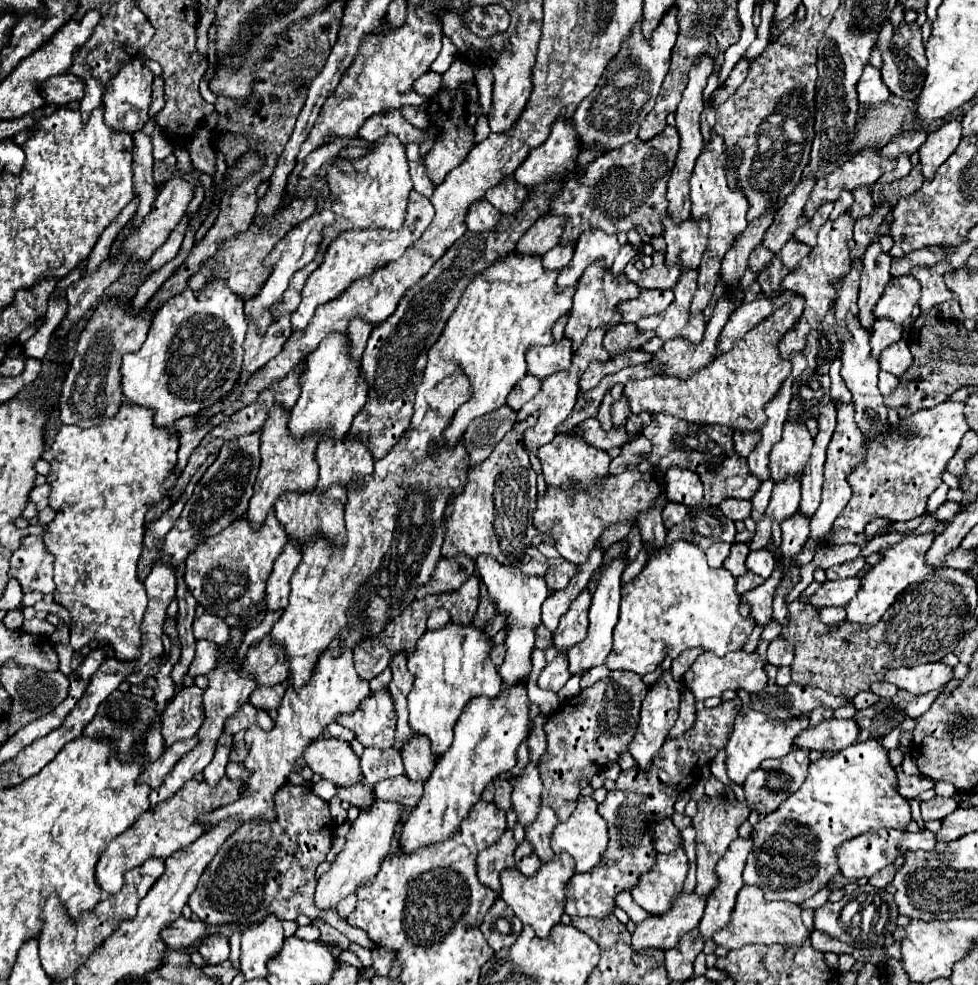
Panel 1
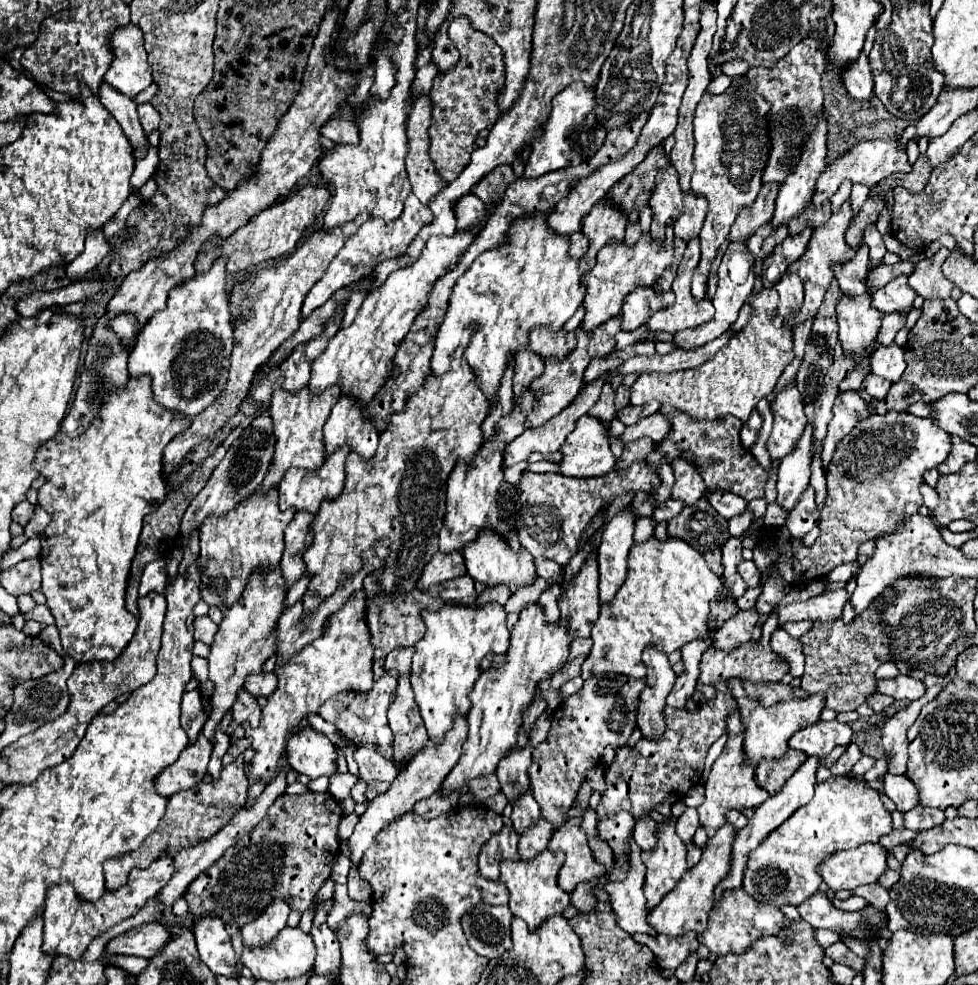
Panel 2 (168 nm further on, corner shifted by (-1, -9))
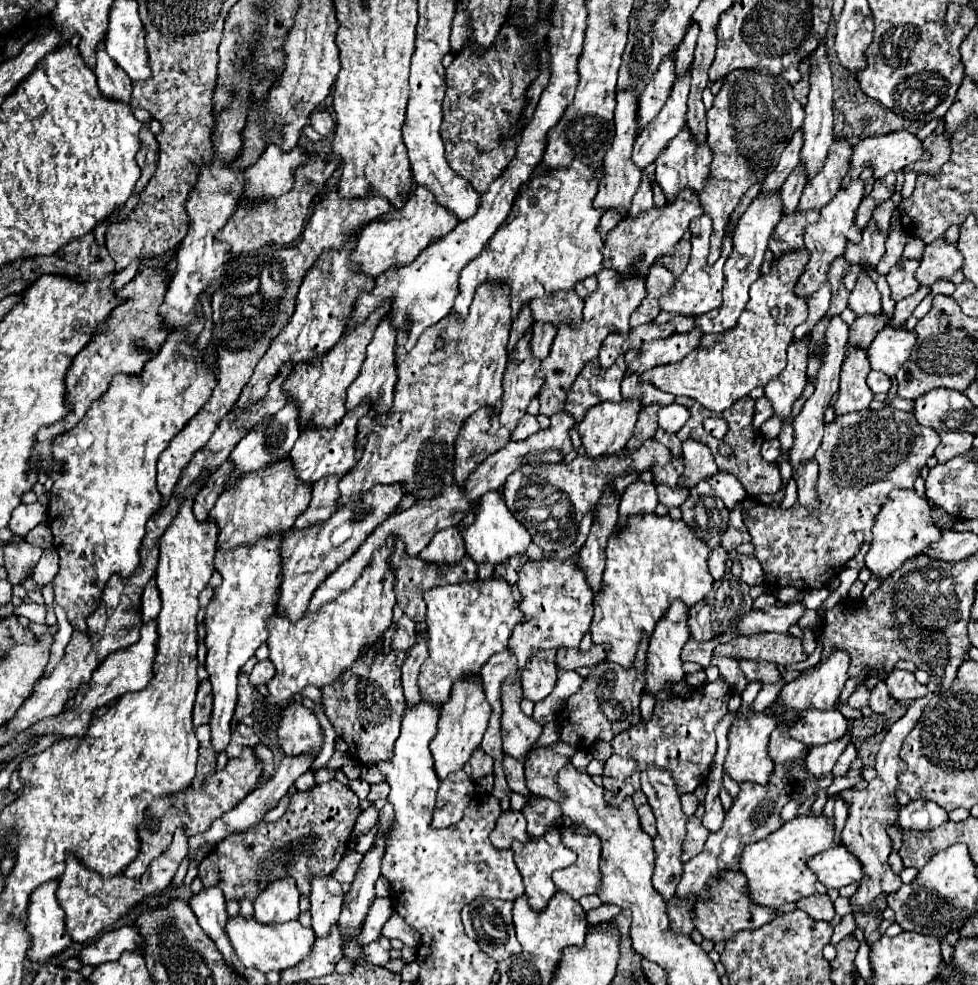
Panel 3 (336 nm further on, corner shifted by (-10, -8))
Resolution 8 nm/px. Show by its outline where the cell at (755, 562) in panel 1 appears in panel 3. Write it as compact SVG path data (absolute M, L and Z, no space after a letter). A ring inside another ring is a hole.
M735 550L728 552L728 556L731 561L738 561L742 564L742 580L744 580L748 586L764 584L762 566L760 566L760 562L758 562L754 556L745 556Z

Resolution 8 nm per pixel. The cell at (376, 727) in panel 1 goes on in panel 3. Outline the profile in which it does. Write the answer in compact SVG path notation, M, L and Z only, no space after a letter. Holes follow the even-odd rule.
M366 648L366 652L360 656L360 660L358 660L358 664L354 664L354 668L350 668L350 672L342 678L342 680L338 680L338 684L332 684L330 688L324 688L322 690L322 700L324 700L324 712L326 712L326 716L328 716L328 720L332 722L332 726L334 726L334 730L336 730L336 734L348 744L348 748L350 748L350 740L352 740L352 744L354 744L354 758L358 758L358 762L362 762L362 764L374 764L374 762L380 762L380 760L388 760L388 758L392 758L394 756L394 742L396 742L396 738L400 736L400 722L402 722L402 716L404 716L404 708L406 708L406 702L404 702L404 694L402 694L402 684L400 684L400 666L402 666L402 662L406 660L406 654L404 652L374 652L372 648Z

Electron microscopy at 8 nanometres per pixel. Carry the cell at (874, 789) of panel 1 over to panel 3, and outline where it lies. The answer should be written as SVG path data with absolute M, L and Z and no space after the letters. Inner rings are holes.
M808 812L804 816L796 816L790 822L784 822L782 828L760 842L748 844L742 852L740 872L748 878L750 896L756 900L756 904L762 906L782 906L784 902L798 902L800 898L814 894L816 876L806 862L818 852L834 846L834 818L828 818L826 814L816 816Z

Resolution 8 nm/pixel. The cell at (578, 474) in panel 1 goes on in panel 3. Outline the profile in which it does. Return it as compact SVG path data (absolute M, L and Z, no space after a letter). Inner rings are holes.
M622 400L620 404L606 402L606 404L598 406L598 408L592 408L592 412L588 412L582 418L582 422L578 424L580 440L582 440L582 446L586 448L586 454L590 458L602 458L602 456L620 454L626 448L626 442L634 434L638 412L640 412L640 404L636 400Z

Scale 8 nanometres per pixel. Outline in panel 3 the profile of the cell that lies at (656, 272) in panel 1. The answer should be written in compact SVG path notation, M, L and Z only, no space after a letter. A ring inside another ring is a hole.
M686 232L686 236L678 242L678 248L674 250L674 256L664 256L662 264L664 268L668 268L676 278L680 278L688 264L688 256L690 256L690 234Z

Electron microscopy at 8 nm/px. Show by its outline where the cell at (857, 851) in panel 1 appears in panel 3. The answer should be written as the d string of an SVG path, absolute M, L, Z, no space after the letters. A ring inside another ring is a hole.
M842 844L810 858L810 870L818 876L818 880L826 888L836 888L836 890L860 882L864 878L862 862Z

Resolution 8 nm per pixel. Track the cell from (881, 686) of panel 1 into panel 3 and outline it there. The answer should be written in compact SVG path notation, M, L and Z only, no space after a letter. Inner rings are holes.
M878 682L870 694L870 708L876 712L876 714L884 714L888 712L892 706L896 704L896 700L888 694L886 690L886 684L884 682Z

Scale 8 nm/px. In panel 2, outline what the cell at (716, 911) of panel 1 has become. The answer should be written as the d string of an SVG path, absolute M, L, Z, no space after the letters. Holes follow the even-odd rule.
M807 757L807 761L801 765L801 769L797 769L797 773L793 773L793 777L789 777L789 781L783 785L781 793L769 797L765 803L761 803L757 809L755 809L755 815L749 819L749 823L737 831L737 837L733 841L733 859L731 859L731 873L719 883L719 887L715 889L715 901L721 899L721 893L725 889L737 889L741 887L741 879L743 879L743 869L747 865L747 853L753 851L771 831L775 831L783 821L787 821L799 807L803 807L805 803L811 801L813 797L813 791L815 791L815 773L821 765L821 759L819 757Z

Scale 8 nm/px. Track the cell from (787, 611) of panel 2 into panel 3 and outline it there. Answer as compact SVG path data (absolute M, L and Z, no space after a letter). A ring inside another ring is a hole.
M802 602L784 604L784 606L770 606L764 610L752 610L746 620L738 626L740 634L756 634L756 632L778 632L790 636L788 628L796 624L808 608Z

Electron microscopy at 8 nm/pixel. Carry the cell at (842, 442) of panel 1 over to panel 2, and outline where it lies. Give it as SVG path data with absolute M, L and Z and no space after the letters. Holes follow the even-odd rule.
M843 391L837 395L837 401L833 403L833 419L829 421L829 429L827 429L827 437L823 441L823 453L821 453L825 469L829 465L835 445L845 435L849 435L849 431L865 415L869 415L869 405L861 399L859 391Z

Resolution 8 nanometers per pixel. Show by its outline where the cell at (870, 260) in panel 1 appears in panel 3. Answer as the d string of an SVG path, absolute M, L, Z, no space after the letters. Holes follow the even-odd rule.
M892 194L886 202L878 204L878 208L874 210L872 220L878 224L878 228L880 228L880 230L888 230L888 228L890 228L890 218L892 218L892 212L898 208L900 200L902 200L902 198L900 198L900 194Z

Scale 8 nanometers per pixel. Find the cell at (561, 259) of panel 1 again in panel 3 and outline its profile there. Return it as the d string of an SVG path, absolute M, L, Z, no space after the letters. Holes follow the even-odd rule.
M604 212L600 224L598 224L598 232L602 238L606 238L606 234L622 220L622 216L618 216L618 212Z

